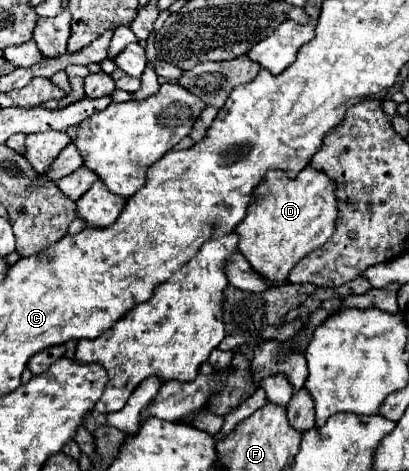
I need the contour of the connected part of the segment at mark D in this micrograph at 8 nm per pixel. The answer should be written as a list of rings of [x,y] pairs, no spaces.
[[[306,166],[296,180],[288,180],[288,176],[282,176],[278,170],[268,172],[264,184],[258,186],[246,218],[236,228],[238,250],[268,286],[278,288],[286,284],[290,270],[308,252],[320,248],[332,236],[336,216],[334,184],[330,184],[322,172]]]

